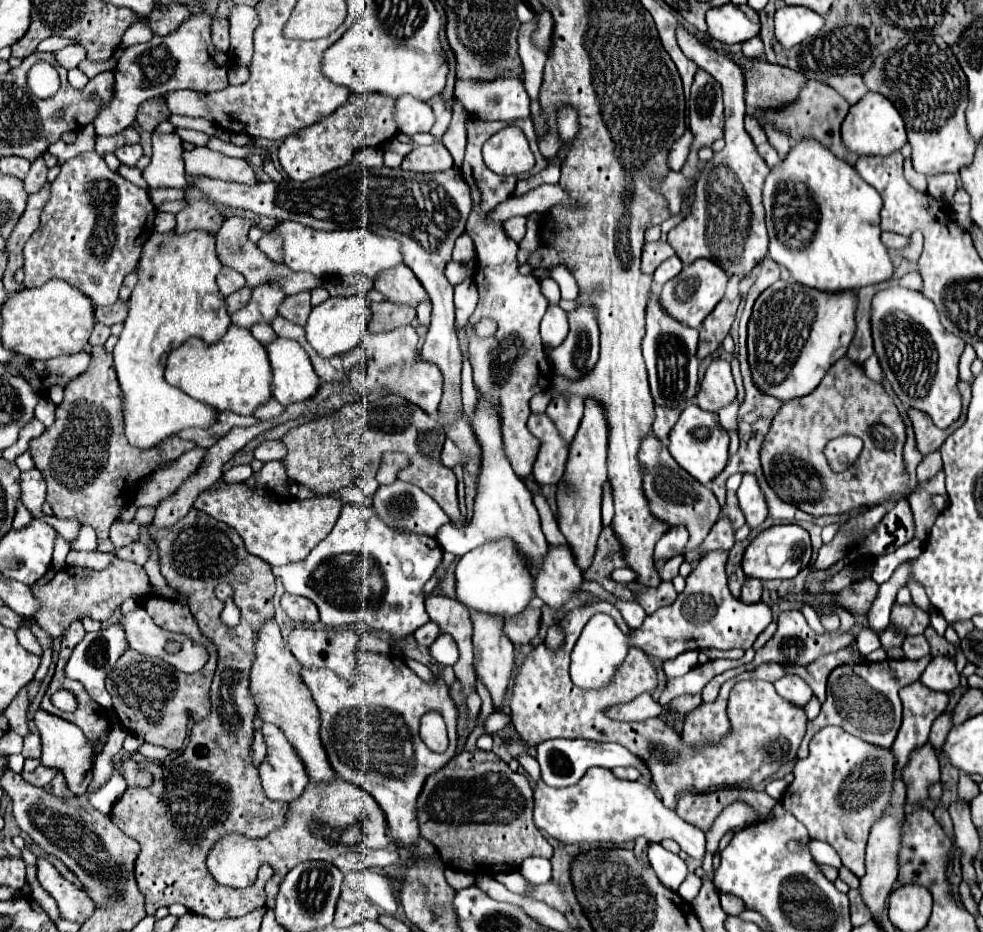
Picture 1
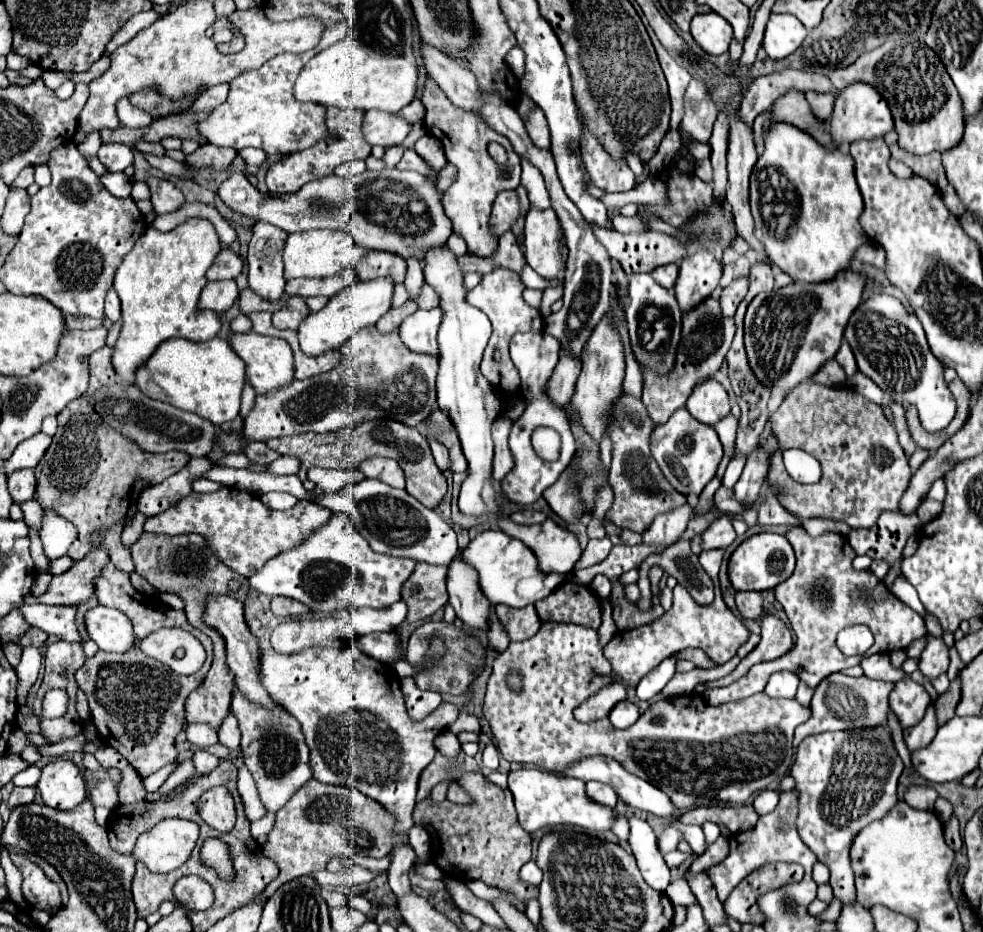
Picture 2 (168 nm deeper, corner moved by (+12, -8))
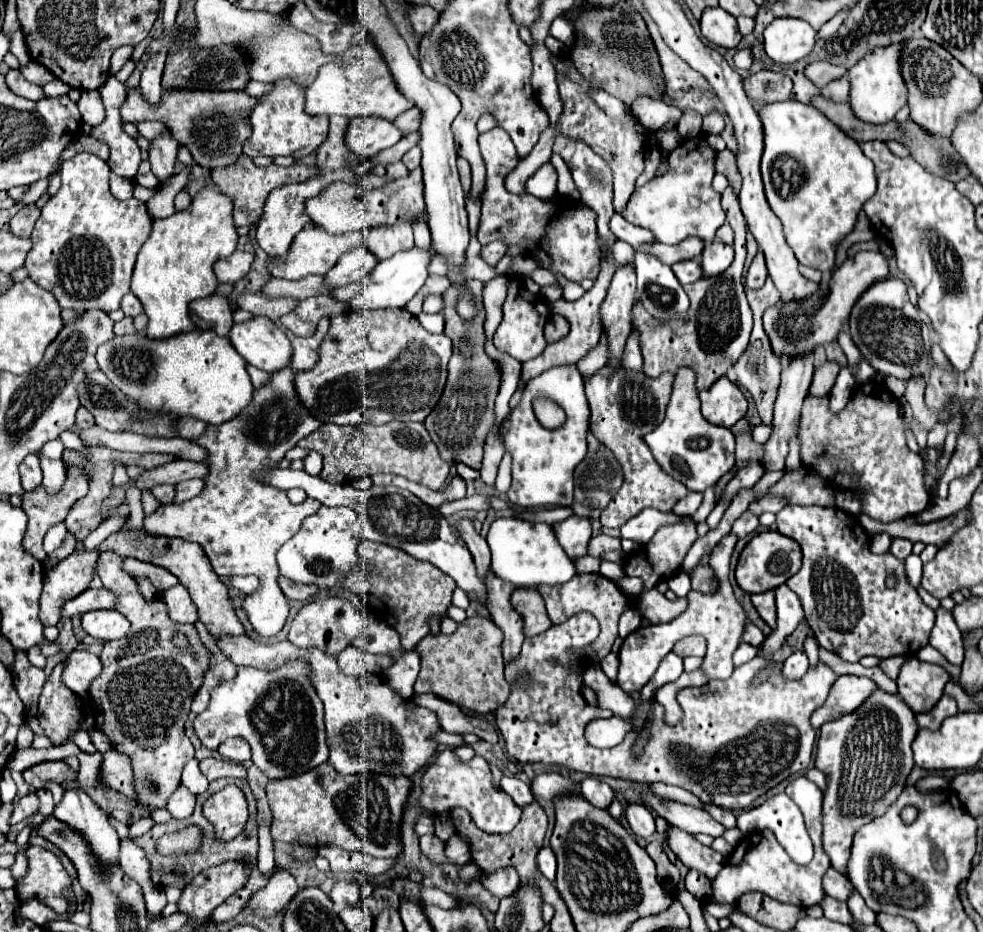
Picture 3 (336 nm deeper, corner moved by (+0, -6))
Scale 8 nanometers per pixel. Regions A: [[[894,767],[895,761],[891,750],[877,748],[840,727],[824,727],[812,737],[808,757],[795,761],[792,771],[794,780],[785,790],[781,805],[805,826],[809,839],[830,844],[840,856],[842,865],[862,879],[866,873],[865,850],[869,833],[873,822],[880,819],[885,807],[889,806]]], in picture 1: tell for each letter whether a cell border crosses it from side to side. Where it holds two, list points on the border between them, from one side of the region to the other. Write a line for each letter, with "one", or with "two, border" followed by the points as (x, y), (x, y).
A: one

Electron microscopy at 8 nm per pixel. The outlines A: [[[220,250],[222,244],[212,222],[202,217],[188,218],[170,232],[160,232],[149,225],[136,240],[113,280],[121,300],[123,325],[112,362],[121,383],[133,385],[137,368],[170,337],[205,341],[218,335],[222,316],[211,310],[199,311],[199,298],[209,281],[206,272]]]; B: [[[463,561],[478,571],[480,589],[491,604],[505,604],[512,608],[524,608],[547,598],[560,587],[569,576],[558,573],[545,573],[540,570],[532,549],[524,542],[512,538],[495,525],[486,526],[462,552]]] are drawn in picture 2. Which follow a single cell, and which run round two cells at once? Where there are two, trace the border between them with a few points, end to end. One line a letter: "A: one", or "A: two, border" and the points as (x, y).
A: one
B: one

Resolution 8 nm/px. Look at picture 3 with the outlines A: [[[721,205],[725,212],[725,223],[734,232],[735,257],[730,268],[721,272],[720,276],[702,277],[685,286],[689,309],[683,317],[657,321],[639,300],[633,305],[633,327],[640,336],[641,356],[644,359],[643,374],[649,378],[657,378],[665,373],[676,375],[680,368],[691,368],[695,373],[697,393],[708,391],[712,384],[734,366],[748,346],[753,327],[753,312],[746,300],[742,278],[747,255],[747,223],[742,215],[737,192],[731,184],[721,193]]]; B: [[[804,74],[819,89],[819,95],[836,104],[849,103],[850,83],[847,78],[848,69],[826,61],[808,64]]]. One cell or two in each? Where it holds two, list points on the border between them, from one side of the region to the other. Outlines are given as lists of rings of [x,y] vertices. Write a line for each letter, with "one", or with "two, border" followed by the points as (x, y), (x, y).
A: one
B: two, border (846, 75), (844, 74), (828, 81), (819, 89)

